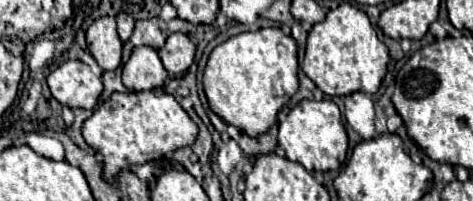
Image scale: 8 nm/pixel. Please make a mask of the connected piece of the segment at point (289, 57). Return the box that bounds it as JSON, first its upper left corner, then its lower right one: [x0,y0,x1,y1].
[203,28,297,138]

